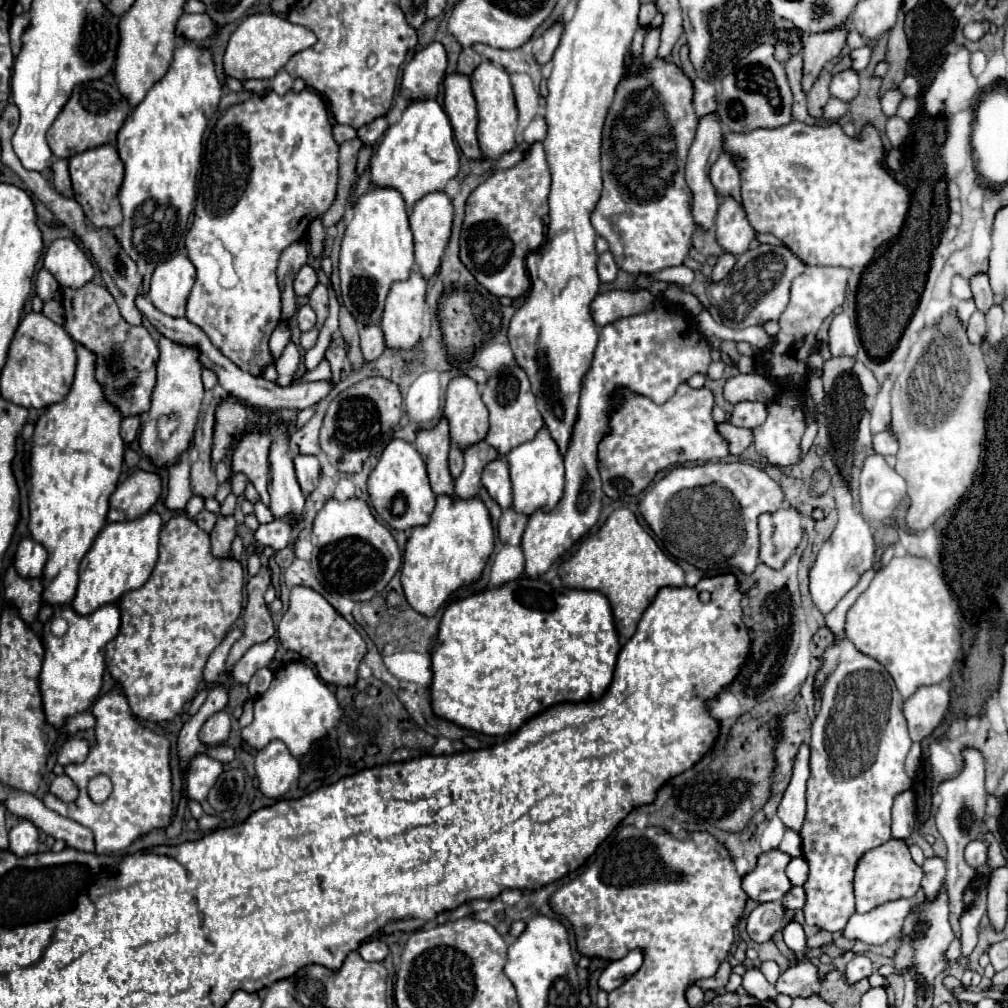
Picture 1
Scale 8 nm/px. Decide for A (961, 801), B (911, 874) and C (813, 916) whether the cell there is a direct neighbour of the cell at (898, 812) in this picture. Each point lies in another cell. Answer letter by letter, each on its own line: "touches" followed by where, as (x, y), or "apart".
A: apart
B: touches (898, 839)
C: touches (891, 810)

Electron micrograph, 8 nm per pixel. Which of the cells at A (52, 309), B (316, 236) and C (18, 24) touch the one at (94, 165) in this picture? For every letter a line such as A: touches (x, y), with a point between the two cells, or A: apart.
A: apart
B: apart
C: apart

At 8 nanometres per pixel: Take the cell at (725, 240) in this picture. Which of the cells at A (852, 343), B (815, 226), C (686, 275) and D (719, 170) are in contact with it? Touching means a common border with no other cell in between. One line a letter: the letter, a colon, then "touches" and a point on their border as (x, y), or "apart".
A: apart
B: touches (748, 220)
C: apart
D: touches (732, 198)

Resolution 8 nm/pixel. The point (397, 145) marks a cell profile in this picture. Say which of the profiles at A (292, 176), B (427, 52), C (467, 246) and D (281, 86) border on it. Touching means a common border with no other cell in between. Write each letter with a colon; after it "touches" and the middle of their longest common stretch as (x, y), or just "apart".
A: apart
B: touches (423, 98)
C: apart
D: apart

